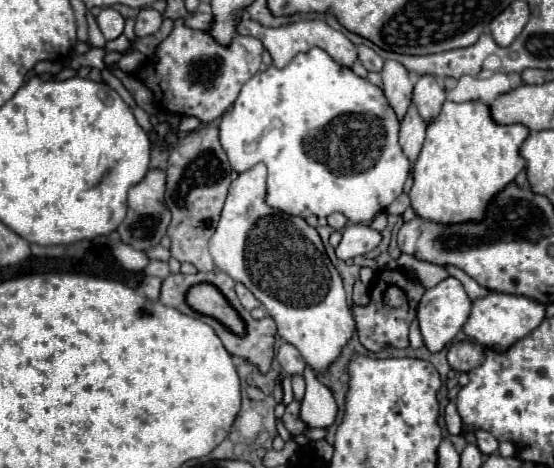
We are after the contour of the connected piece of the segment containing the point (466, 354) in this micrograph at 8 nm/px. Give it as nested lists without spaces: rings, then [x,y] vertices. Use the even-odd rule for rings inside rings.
[[[472,341],[454,343],[448,349],[448,365],[454,371],[470,371],[484,361],[484,347]]]

